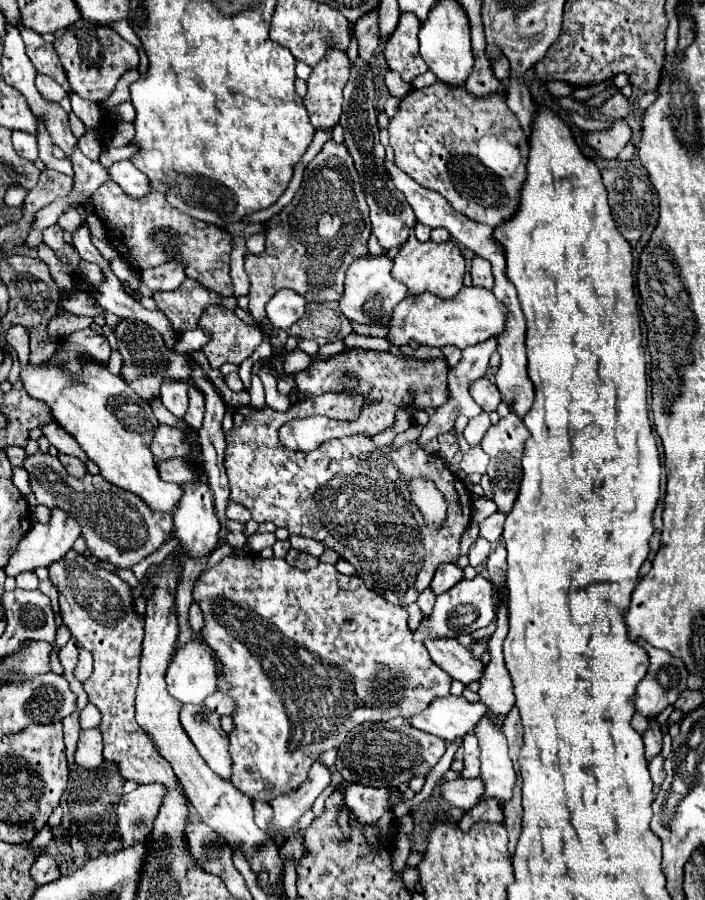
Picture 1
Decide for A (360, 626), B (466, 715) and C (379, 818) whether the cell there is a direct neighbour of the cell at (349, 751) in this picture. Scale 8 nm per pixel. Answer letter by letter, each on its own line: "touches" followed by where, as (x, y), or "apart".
A: touches (359, 724)
B: touches (427, 732)
C: touches (366, 785)

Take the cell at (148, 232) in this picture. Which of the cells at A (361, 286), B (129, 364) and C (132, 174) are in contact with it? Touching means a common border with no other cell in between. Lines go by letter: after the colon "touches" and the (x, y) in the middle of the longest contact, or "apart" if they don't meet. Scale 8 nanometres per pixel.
A: apart
B: apart
C: touches (126, 192)

